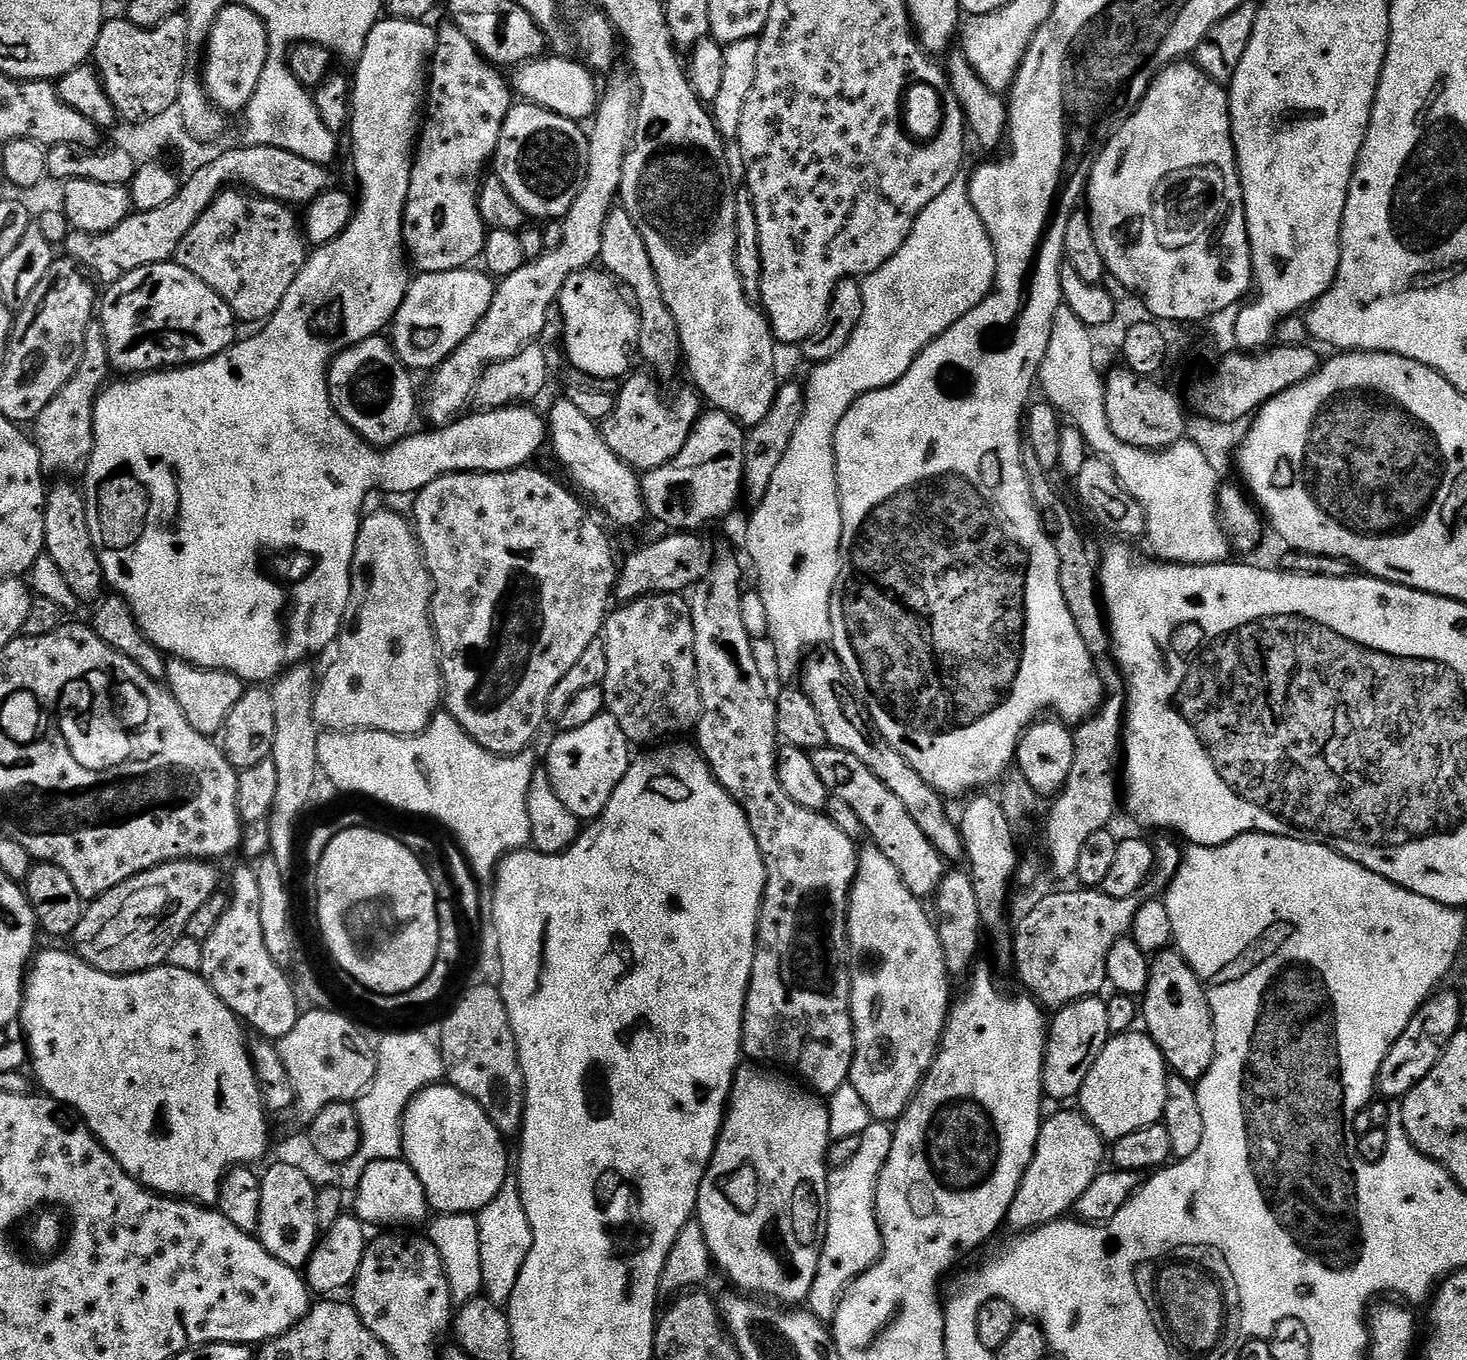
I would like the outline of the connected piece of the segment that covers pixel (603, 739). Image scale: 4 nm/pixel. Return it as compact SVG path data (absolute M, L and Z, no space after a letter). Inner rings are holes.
M607 714L594 718L586 726L578 726L578 730L556 734L548 748L546 771L562 806L581 822L591 822L601 816L626 774L630 763L628 751L630 745L626 734L622 734L622 726Z

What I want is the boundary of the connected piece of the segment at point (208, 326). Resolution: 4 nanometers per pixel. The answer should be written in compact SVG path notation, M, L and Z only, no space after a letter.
M151 264L126 274L118 282L107 285L98 308L98 323L104 328L106 346L110 350L110 362L120 374L147 374L170 368L182 368L200 364L203 360L222 354L238 339L236 315L230 306L206 282L202 282L181 264Z

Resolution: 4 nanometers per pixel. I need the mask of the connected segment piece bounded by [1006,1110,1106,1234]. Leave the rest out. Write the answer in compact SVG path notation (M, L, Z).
M1062 1110L1047 1117L1040 1126L1036 1154L1018 1186L1018 1194L1014 1194L1007 1227L1012 1227L1013 1233L1023 1234L1051 1220L1067 1217L1075 1209L1078 1198L1086 1194L1086 1186L1100 1175L1104 1160L1106 1164L1106 1141L1083 1112Z

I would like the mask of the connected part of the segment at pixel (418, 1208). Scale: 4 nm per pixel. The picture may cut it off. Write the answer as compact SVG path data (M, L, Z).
M399 1157L379 1159L371 1163L363 1172L359 1186L354 1190L356 1200L353 1213L359 1217L362 1224L381 1228L404 1228L422 1221L430 1209L426 1198L425 1187L421 1179L414 1174L408 1162Z

